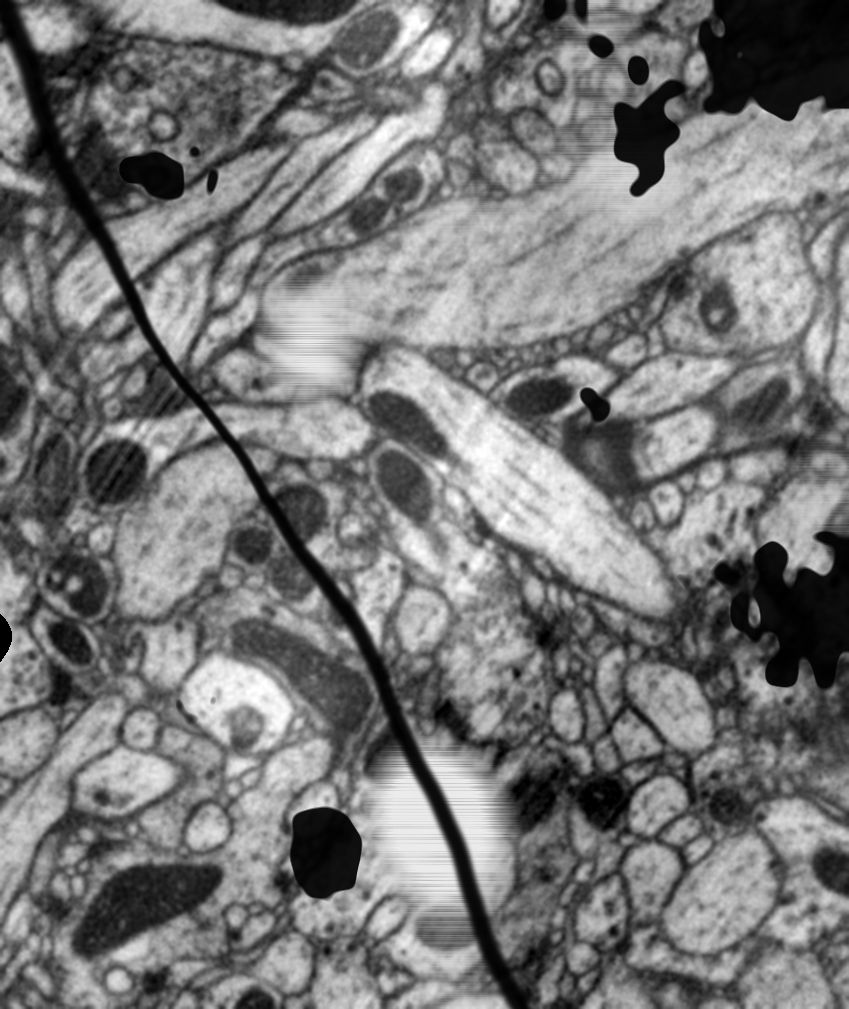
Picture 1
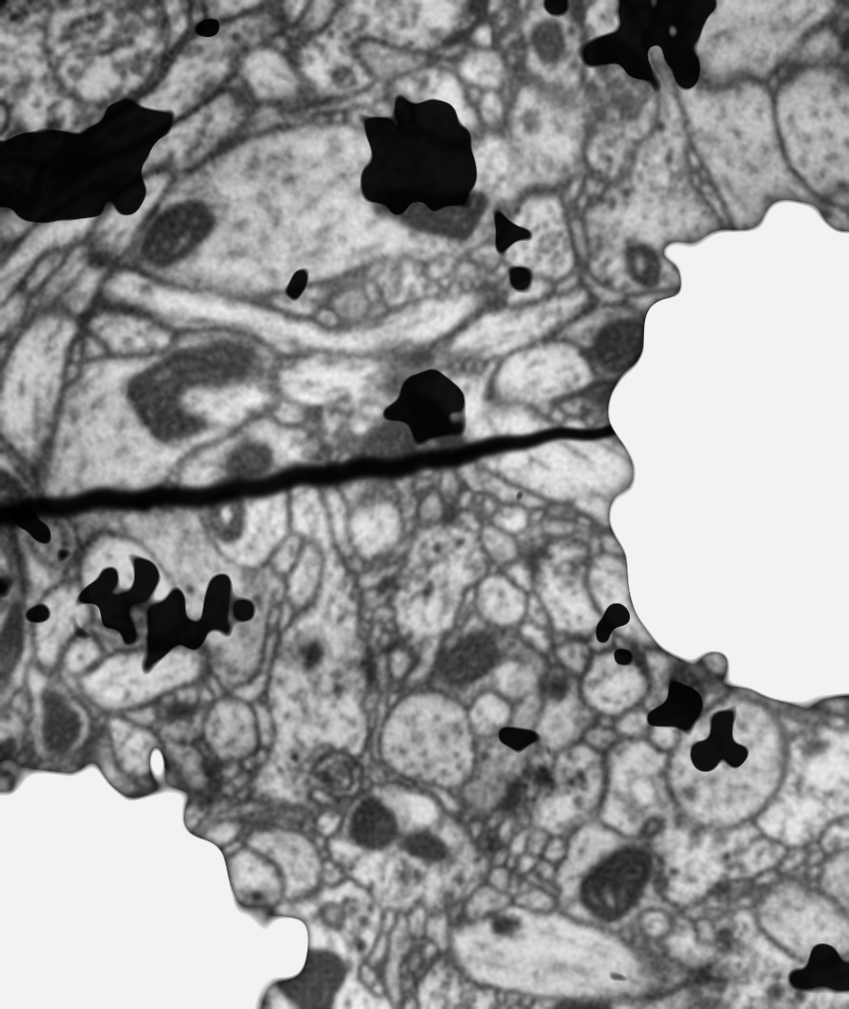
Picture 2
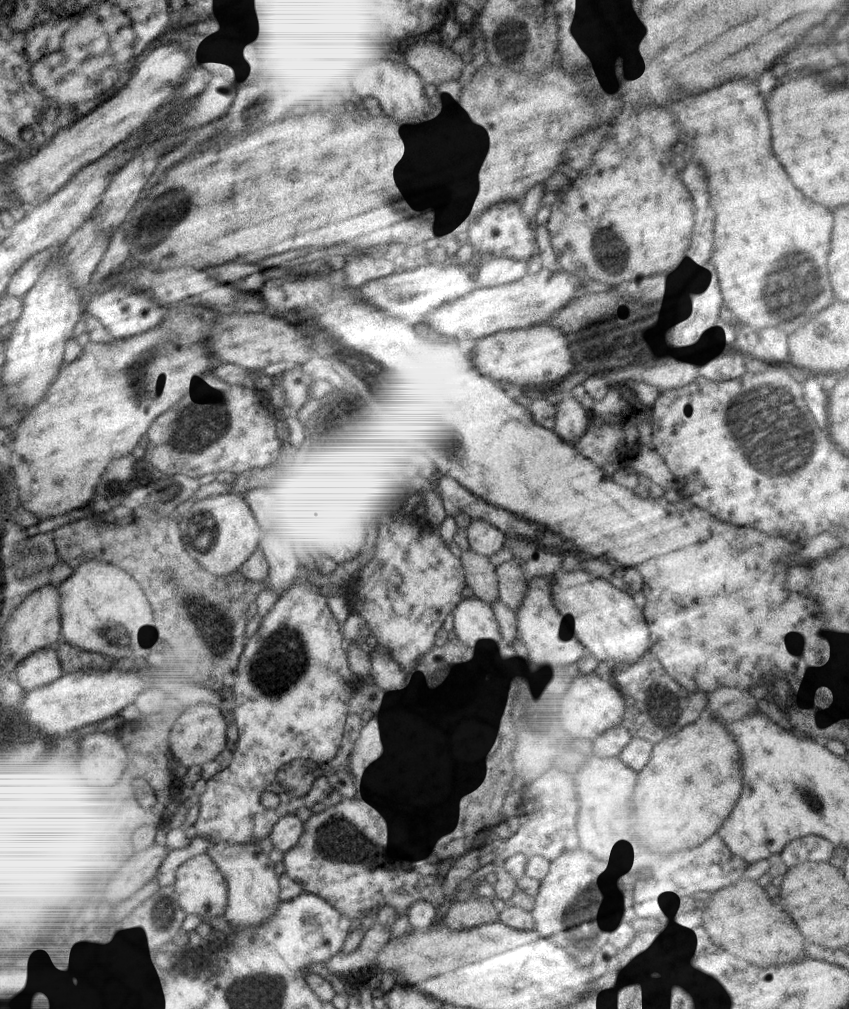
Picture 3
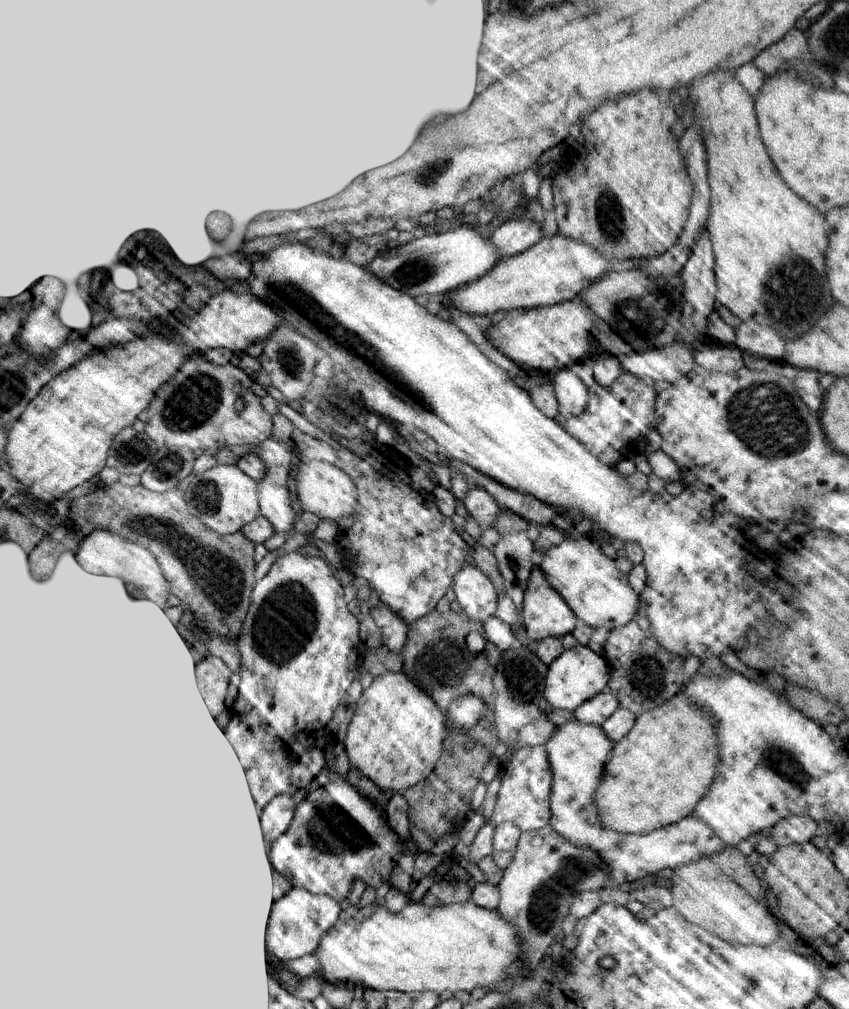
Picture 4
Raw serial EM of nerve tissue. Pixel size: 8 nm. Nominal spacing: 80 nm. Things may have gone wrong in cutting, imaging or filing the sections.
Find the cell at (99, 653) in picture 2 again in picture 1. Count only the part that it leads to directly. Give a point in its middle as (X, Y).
(142, 728)

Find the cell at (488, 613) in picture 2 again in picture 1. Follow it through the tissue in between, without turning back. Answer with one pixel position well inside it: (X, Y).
(567, 722)

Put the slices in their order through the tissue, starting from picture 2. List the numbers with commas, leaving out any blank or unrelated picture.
2, 3, 4, 1

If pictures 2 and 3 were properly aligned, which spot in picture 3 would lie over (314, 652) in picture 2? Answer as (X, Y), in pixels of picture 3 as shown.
(288, 654)

